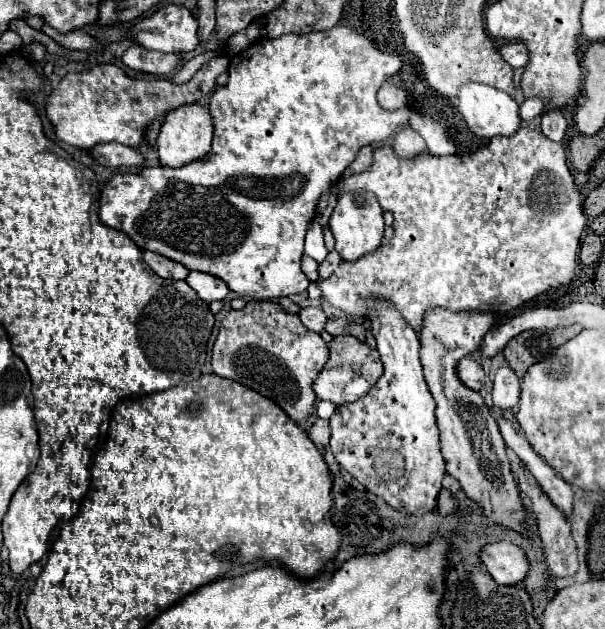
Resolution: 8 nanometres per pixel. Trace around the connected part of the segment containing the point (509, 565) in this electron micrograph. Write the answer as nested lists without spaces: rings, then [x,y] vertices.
[[[509,542],[487,544],[481,550],[481,560],[487,566],[491,578],[503,586],[521,584],[529,572],[527,554],[519,546]]]

